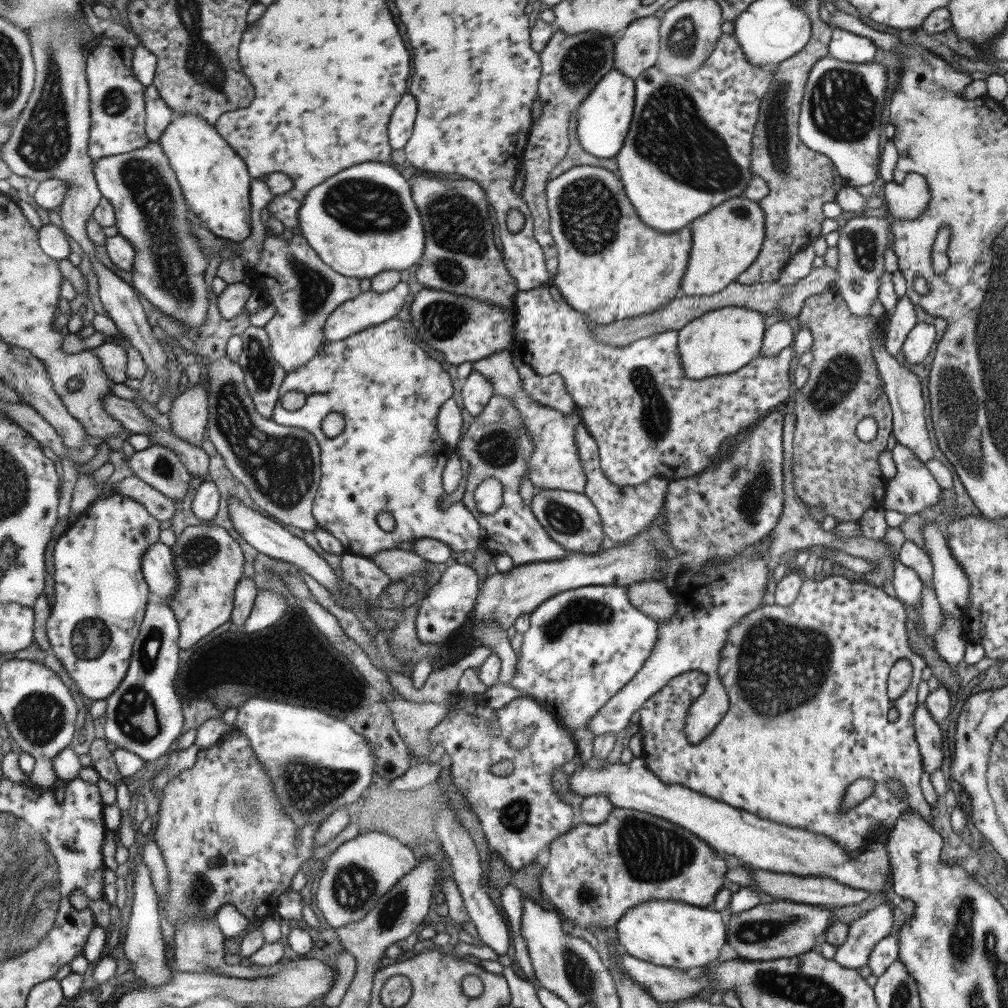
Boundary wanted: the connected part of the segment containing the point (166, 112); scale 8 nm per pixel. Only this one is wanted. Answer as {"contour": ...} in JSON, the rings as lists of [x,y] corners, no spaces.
{"contour":[[[151,84],[143,91],[143,107],[145,111],[144,129],[151,142],[158,142],[164,128],[170,124],[173,111],[161,100],[156,88]]]}

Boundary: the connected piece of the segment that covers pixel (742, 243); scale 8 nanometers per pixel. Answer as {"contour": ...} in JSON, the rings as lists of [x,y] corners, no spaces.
{"contour":[[[742,196],[721,202],[690,225],[687,267],[680,280],[680,294],[710,295],[723,290],[747,269],[758,256],[764,239],[764,216],[757,202]]]}

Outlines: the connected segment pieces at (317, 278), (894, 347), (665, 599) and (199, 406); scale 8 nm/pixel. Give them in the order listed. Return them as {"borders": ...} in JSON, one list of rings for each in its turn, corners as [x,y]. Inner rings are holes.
{"borders":[[[[299,232],[287,242],[280,236],[265,238],[257,265],[244,268],[244,276],[251,288],[264,290],[263,303],[275,307],[275,313],[262,329],[267,334],[272,358],[285,373],[316,356],[323,347],[323,326],[327,315],[360,293],[359,279],[345,277],[328,268]]],[[[905,295],[897,297],[897,302],[887,318],[889,324],[883,340],[883,347],[893,357],[899,354],[909,330],[916,326],[912,302]]],[[[645,580],[626,585],[630,603],[651,620],[668,620],[677,610],[676,600],[662,582]]],[[[201,380],[204,385],[197,385],[191,389],[185,389],[179,393],[170,404],[168,415],[163,416],[163,422],[169,426],[170,432],[184,440],[191,446],[201,446],[203,442],[203,432],[205,432],[207,424],[207,391],[205,382]]]]}

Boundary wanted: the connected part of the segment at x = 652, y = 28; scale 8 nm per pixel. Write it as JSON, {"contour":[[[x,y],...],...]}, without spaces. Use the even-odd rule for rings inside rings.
{"contour":[[[653,15],[631,21],[615,38],[613,66],[627,78],[637,78],[657,60],[660,19]]]}

